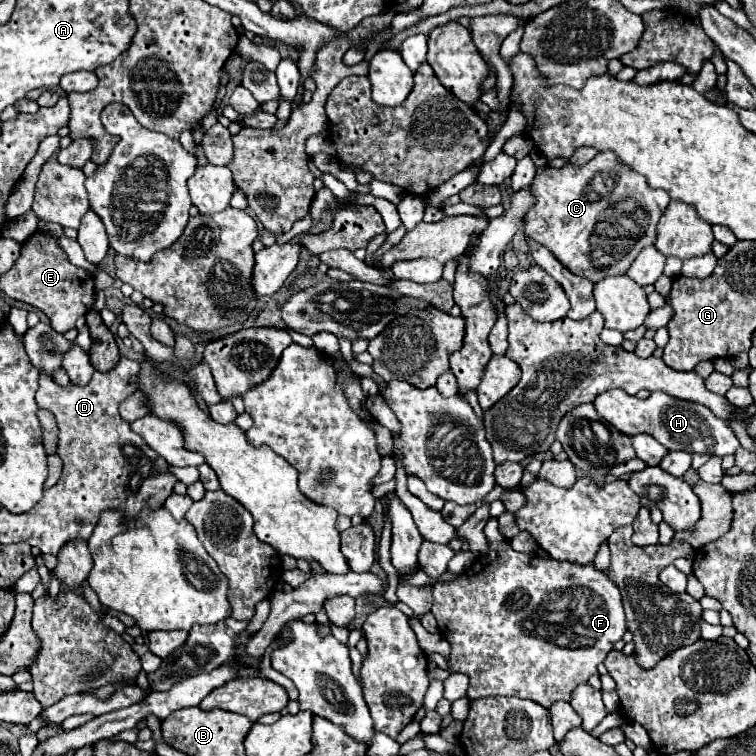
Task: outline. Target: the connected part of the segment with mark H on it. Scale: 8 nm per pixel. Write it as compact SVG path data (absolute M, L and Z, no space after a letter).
M610 389L594 399L594 409L604 421L608 421L612 427L622 431L624 435L632 437L638 433L648 433L656 441L660 441L666 449L690 453L694 469L704 465L714 455L716 457L732 455L740 447L734 431L730 431L726 423L720 423L720 419L714 419L714 415L706 411L706 407L698 407L698 403L686 403L670 395L650 393L650 397L642 401L638 397L630 397L622 389Z

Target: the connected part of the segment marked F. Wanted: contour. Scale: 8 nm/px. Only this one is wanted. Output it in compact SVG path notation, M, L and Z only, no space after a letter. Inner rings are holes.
M502 533L500 537L490 537L488 551L476 557L468 571L452 581L436 583L432 597L432 613L438 621L438 631L452 645L450 671L470 677L470 699L510 695L536 701L542 707L550 707L556 701L570 701L572 691L586 683L590 675L598 673L596 667L626 633L622 595L606 571L598 571L594 563L580 565L540 557L538 553L514 551ZM554 595L558 595L558 599L552 603L550 599Z

